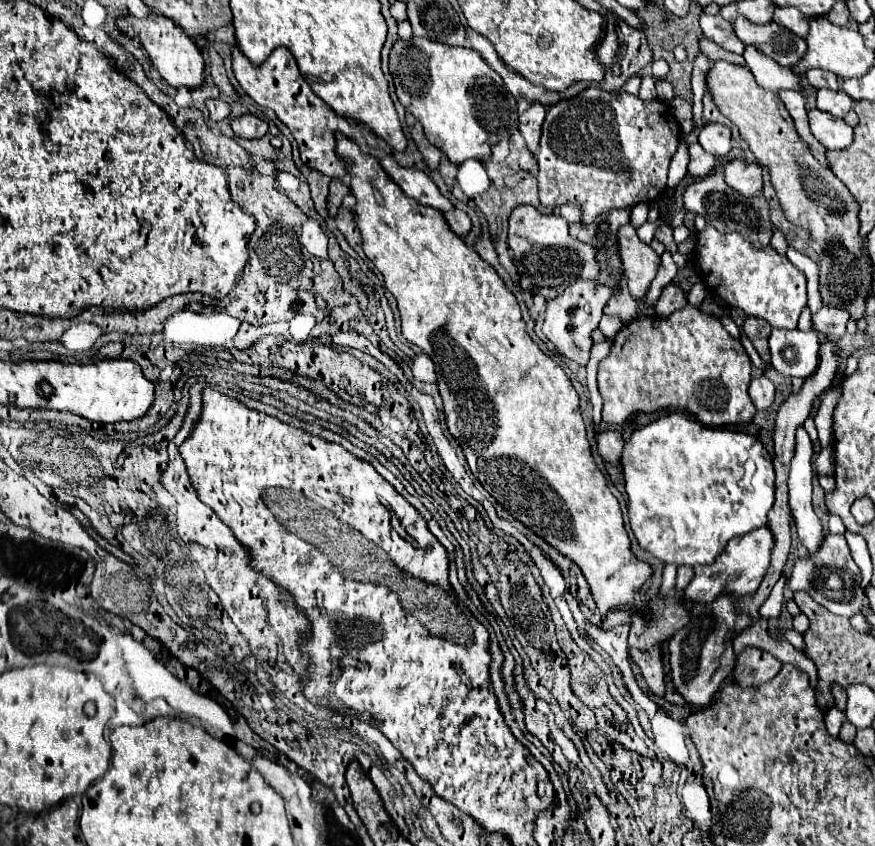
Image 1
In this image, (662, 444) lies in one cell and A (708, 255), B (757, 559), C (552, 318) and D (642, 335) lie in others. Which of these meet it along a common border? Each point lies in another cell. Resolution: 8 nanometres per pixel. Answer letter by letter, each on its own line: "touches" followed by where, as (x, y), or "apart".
A: apart
B: touches (726, 544)
C: apart
D: touches (696, 418)

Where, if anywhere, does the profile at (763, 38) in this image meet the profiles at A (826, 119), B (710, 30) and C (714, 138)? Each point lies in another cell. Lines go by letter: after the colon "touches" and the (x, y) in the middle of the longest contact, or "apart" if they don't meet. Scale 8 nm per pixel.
A: apart
B: touches (736, 35)
C: apart

